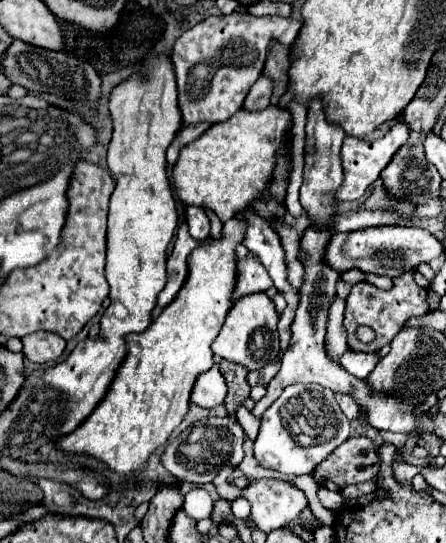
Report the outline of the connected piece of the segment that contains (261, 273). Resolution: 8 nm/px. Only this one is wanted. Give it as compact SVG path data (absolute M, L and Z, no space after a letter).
M248 252L248 256L244 260L238 260L238 266L236 266L236 288L234 288L232 298L238 300L238 298L242 298L246 294L266 292L268 288L272 288L272 280L270 280L266 268L256 258L256 254Z

